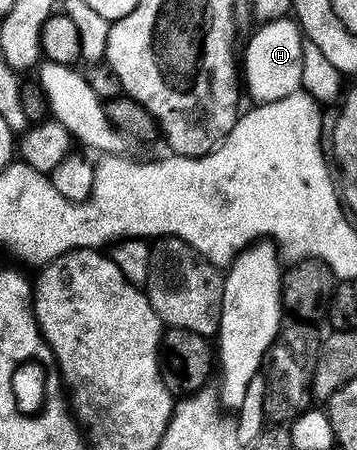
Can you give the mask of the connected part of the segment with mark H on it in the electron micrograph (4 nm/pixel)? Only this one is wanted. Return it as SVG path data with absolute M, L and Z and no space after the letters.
M292 16L276 17L260 24L249 37L243 53L243 85L257 103L283 99L301 88L303 79L303 47L307 44L300 25Z

